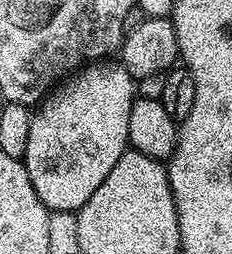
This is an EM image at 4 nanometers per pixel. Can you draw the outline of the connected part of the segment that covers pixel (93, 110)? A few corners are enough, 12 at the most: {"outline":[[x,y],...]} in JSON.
{"outline":[[88,64],[35,107],[23,164],[79,212],[129,149],[134,79]]}

